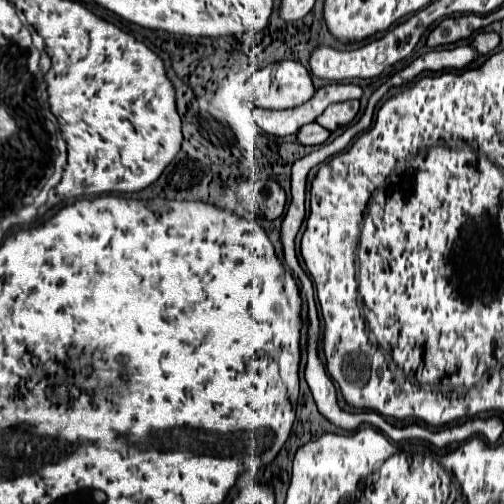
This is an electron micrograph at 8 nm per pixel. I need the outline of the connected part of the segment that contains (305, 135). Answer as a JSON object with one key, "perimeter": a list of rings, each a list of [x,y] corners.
{"perimeter":[[[311,122],[309,126],[303,126],[297,132],[297,142],[301,142],[303,146],[319,146],[319,144],[323,144],[329,138],[329,134],[331,134],[329,130],[325,130],[319,124]]]}

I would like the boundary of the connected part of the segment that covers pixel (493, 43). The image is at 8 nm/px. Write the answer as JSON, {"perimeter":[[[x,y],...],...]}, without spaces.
{"perimeter":[[[481,32],[471,42],[477,54],[489,54],[493,48],[497,48],[497,44],[499,44],[499,36],[495,36],[495,32]]]}

